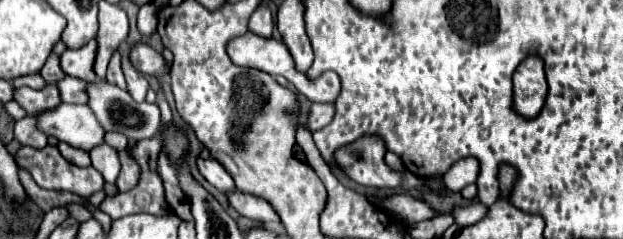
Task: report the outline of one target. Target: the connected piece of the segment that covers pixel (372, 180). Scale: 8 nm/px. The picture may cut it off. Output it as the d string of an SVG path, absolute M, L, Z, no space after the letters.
M357 138L351 146L341 146L333 154L337 166L357 184L373 188L397 188L401 184L401 174L387 168L383 162L385 142L381 138Z

